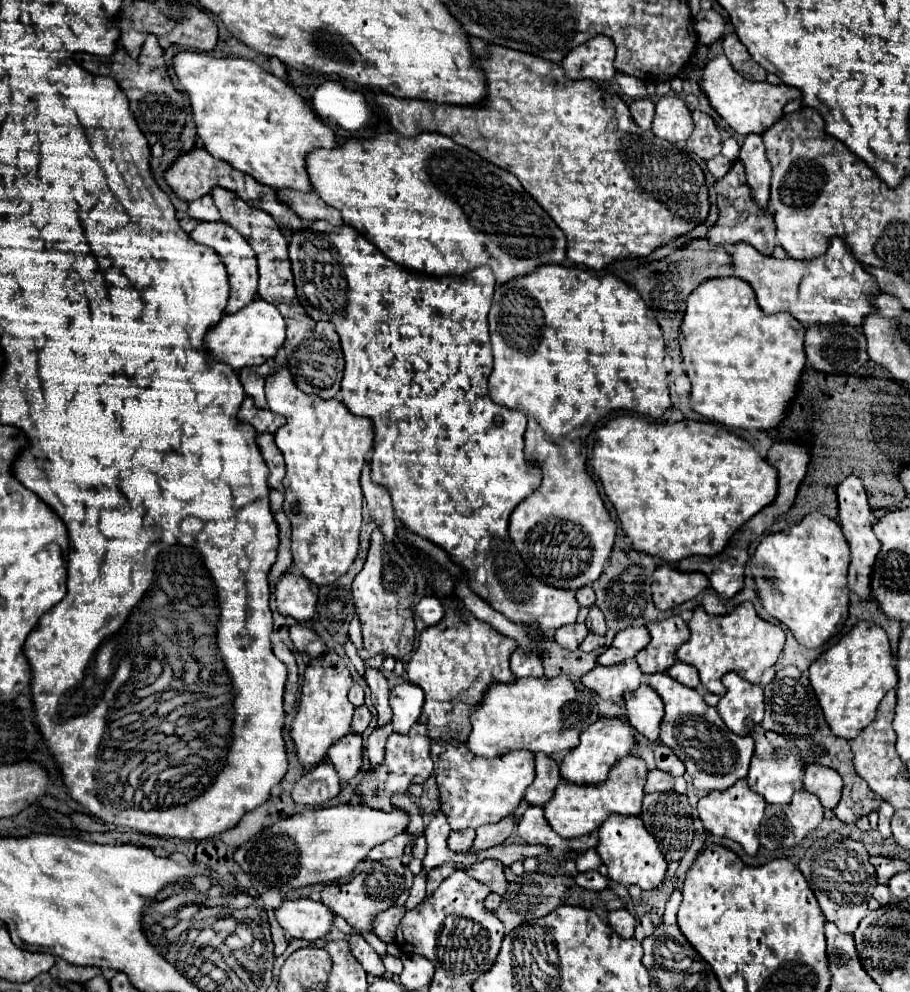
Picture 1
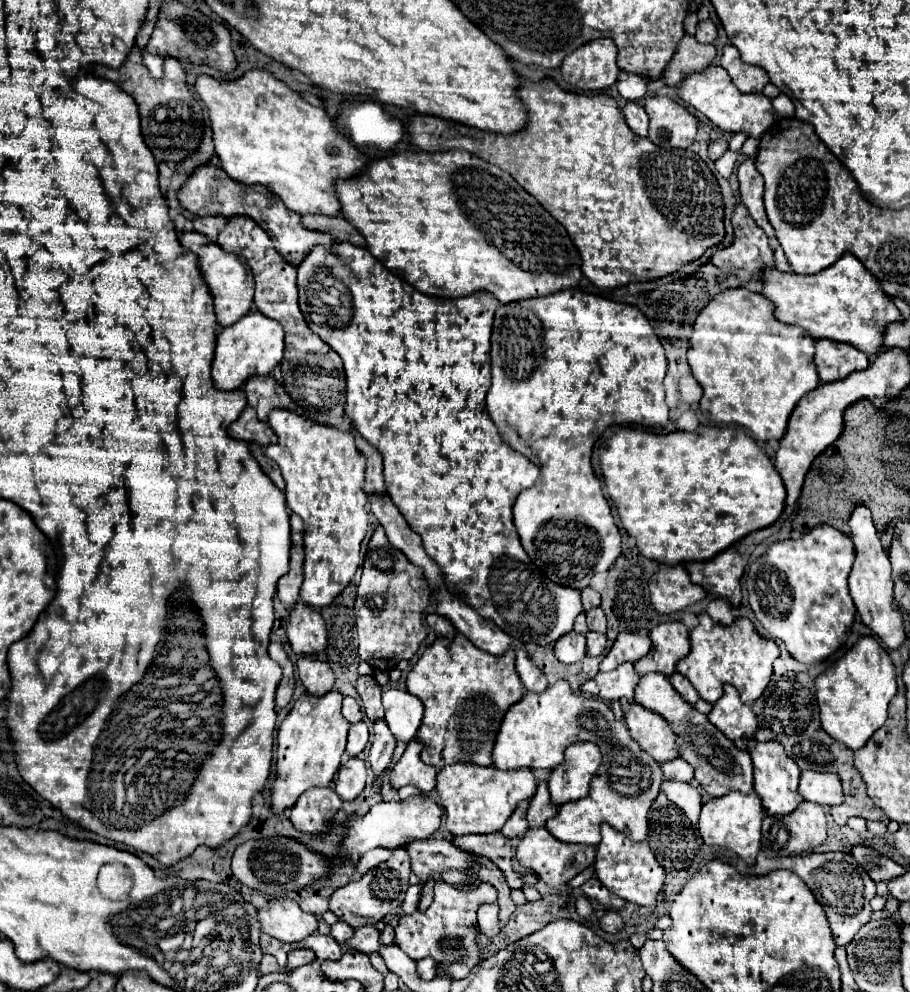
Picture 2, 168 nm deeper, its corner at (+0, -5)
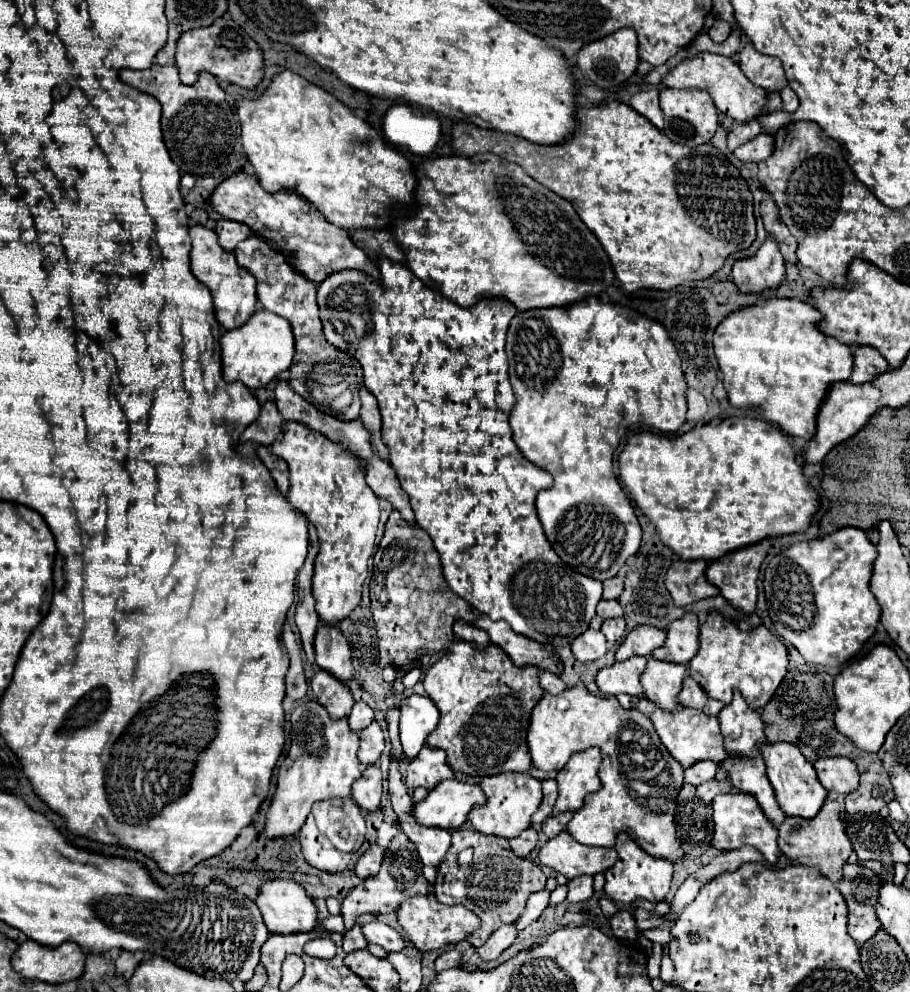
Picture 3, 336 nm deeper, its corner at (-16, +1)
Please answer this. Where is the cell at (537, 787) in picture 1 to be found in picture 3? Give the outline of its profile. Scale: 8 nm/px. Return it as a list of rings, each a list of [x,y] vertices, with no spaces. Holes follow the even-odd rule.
[[[572,812],[548,816],[548,818],[544,820],[544,824],[542,824],[542,832],[544,832],[548,838],[554,838],[556,834],[560,834],[560,832],[566,830],[566,824],[572,820],[572,816],[574,816]]]

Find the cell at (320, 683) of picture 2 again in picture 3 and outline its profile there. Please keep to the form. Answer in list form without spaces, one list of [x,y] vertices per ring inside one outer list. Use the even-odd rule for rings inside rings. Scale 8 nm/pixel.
[[[318,668],[312,678],[312,692],[332,718],[348,716],[354,706],[350,686],[344,686],[336,676],[328,674],[322,668]]]

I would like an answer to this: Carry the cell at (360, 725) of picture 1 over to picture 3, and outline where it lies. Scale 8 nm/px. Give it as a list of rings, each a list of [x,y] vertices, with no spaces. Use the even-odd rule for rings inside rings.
[[[374,720],[368,728],[360,730],[360,750],[358,750],[358,758],[364,766],[368,764],[374,764],[382,750],[384,750],[384,732],[382,732],[382,726]]]

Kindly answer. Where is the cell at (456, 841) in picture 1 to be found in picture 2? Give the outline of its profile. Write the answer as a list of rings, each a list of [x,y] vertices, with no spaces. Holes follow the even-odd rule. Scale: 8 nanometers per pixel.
[[[496,832],[496,834],[468,834],[462,838],[454,838],[452,842],[458,848],[468,848],[470,852],[484,856],[484,858],[492,860],[494,864],[498,864],[504,870],[506,878],[510,880],[511,889],[524,888],[522,876],[512,870],[512,856],[514,854],[512,854],[510,840],[504,838],[500,832]]]

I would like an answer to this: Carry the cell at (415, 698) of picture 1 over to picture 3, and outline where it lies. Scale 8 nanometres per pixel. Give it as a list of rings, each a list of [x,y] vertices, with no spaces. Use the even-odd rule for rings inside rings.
[[[410,694],[402,698],[400,704],[400,742],[408,758],[416,758],[420,748],[426,744],[426,736],[438,724],[438,708],[428,696]]]

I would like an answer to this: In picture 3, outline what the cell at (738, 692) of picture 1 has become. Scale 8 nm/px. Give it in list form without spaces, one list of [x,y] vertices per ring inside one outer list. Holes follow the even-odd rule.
[[[738,690],[734,692],[732,702],[720,710],[718,720],[728,754],[740,754],[748,758],[760,754],[760,746],[766,742],[764,722],[760,712],[752,710]]]

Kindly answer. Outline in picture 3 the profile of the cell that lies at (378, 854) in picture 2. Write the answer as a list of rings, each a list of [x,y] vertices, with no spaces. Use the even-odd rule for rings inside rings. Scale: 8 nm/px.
[[[370,846],[358,860],[354,872],[360,876],[360,878],[368,878],[368,876],[374,876],[378,870],[380,870],[380,864],[384,860],[384,848],[382,846]]]

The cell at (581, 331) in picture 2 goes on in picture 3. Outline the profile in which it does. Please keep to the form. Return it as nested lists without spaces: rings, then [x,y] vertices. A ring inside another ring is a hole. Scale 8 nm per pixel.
[[[596,296],[572,302],[572,306],[526,312],[538,312],[534,324],[522,326],[520,312],[516,320],[518,326],[510,326],[506,338],[508,376],[516,396],[516,404],[510,412],[512,438],[530,462],[546,468],[554,478],[554,486],[540,490],[536,498],[538,518],[548,542],[572,570],[596,580],[606,580],[616,576],[626,558],[638,552],[642,540],[634,508],[614,474],[614,450],[626,434],[628,424],[660,424],[664,432],[676,432],[684,424],[686,382],[682,362],[668,330],[660,322],[620,304],[602,304]],[[544,400],[548,406],[542,404]]]

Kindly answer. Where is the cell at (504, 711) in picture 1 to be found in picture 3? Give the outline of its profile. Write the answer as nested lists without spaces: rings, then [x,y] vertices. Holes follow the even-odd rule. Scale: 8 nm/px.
[[[578,682],[576,686],[566,688],[558,696],[552,696],[548,692],[542,696],[542,700],[532,710],[526,742],[528,742],[528,752],[532,756],[532,766],[538,770],[546,770],[546,772],[562,770],[574,752],[580,752],[580,750],[590,748],[590,746],[598,746],[604,754],[604,762],[600,766],[602,790],[588,794],[584,800],[584,806],[580,810],[576,810],[574,818],[568,822],[568,832],[572,834],[574,840],[578,840],[580,844],[588,844],[588,846],[612,848],[616,842],[616,834],[628,832],[634,840],[646,842],[640,846],[648,854],[660,856],[666,860],[682,860],[684,852],[680,850],[680,842],[676,840],[676,828],[674,828],[676,796],[684,784],[682,766],[662,746],[662,742],[660,742],[652,722],[648,720],[648,716],[640,714],[640,710],[622,708],[616,698],[594,696],[592,692],[586,690],[586,686],[582,682]],[[626,732],[630,732],[632,736],[626,738],[624,736]]]

